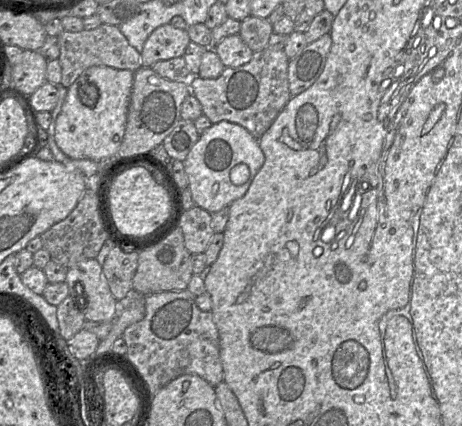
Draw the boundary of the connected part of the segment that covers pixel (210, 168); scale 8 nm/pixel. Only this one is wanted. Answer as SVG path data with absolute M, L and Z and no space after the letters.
M220 121L205 129L183 161L188 188L196 206L216 213L245 195L265 162L259 139L243 126Z

